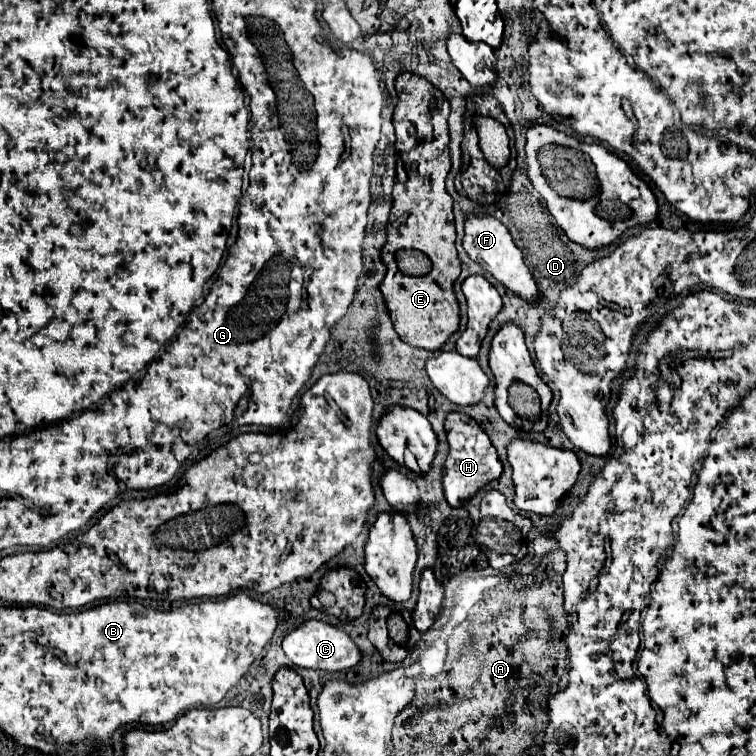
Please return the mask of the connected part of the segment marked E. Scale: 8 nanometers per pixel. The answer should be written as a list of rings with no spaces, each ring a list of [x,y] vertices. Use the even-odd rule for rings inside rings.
[[[400,74],[396,78],[398,104],[394,110],[396,150],[408,180],[394,184],[394,206],[388,218],[388,238],[382,248],[382,260],[388,268],[380,290],[398,336],[424,350],[438,352],[442,344],[460,326],[460,306],[454,294],[454,282],[460,276],[460,260],[454,248],[456,230],[452,214],[452,198],[446,192],[446,176],[452,168],[448,116],[450,104],[446,96],[428,80],[416,74]],[[400,248],[418,248],[432,260],[432,270],[426,276],[406,276],[398,270],[394,254]]]

